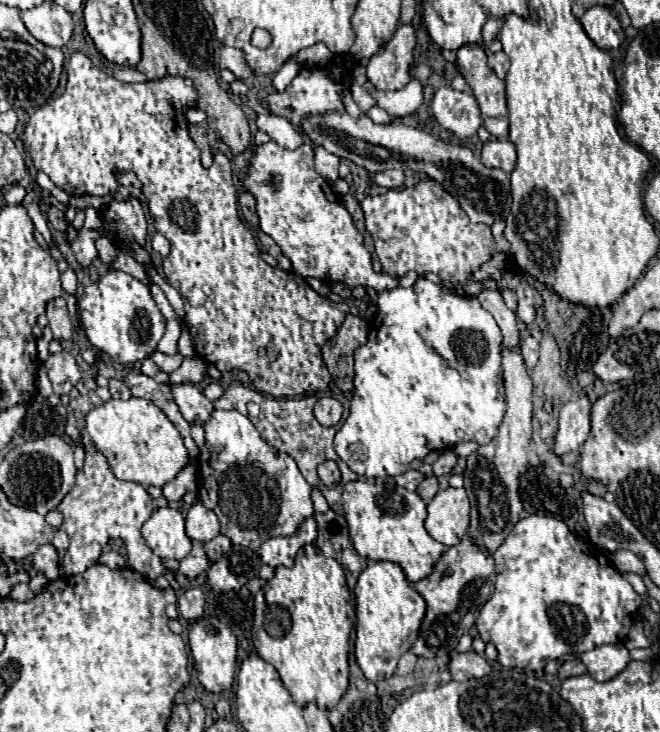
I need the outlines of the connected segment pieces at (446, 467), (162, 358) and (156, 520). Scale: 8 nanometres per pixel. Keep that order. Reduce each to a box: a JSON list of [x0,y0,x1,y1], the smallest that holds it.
[[432,450,456,476],[152,352,182,374],[142,508,192,560]]

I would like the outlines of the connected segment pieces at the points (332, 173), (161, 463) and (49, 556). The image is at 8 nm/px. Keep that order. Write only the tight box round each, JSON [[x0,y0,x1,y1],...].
[[314,146,340,182],[86,398,188,488],[32,544,60,580]]

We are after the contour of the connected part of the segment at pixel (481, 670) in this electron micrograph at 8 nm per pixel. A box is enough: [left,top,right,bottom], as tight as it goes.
[450,652,490,682]

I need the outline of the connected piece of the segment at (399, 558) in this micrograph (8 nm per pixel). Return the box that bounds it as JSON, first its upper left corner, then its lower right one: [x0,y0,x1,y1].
[342,480,448,584]

